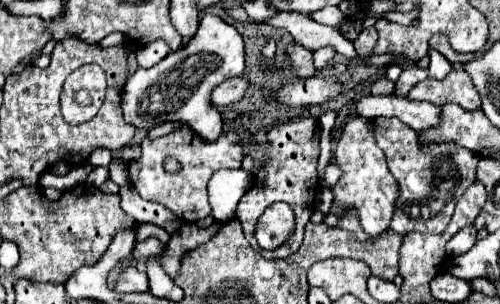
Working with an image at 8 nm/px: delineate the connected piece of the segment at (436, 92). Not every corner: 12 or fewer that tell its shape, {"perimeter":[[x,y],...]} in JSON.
{"perimeter":[[465,70],[417,82],[411,100],[479,110],[481,98]]}

